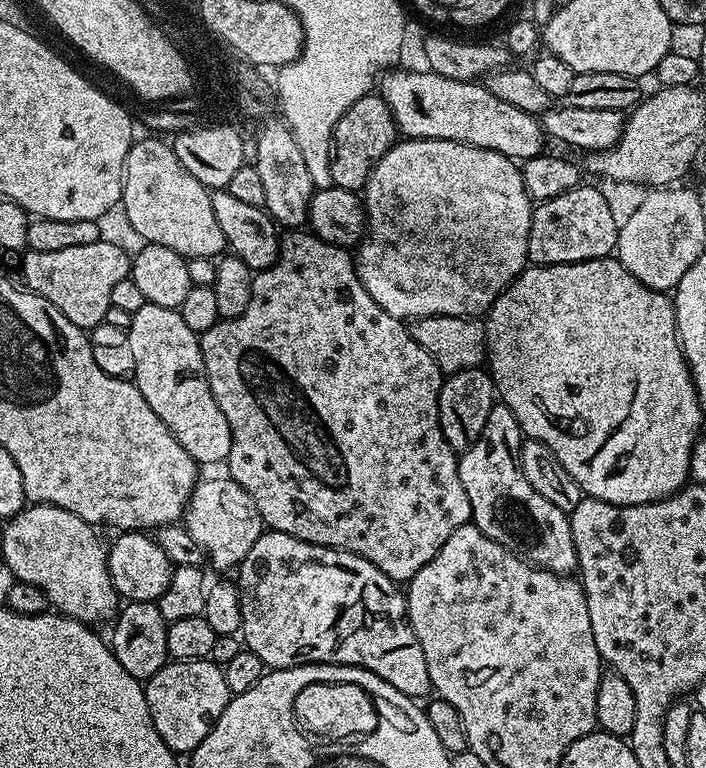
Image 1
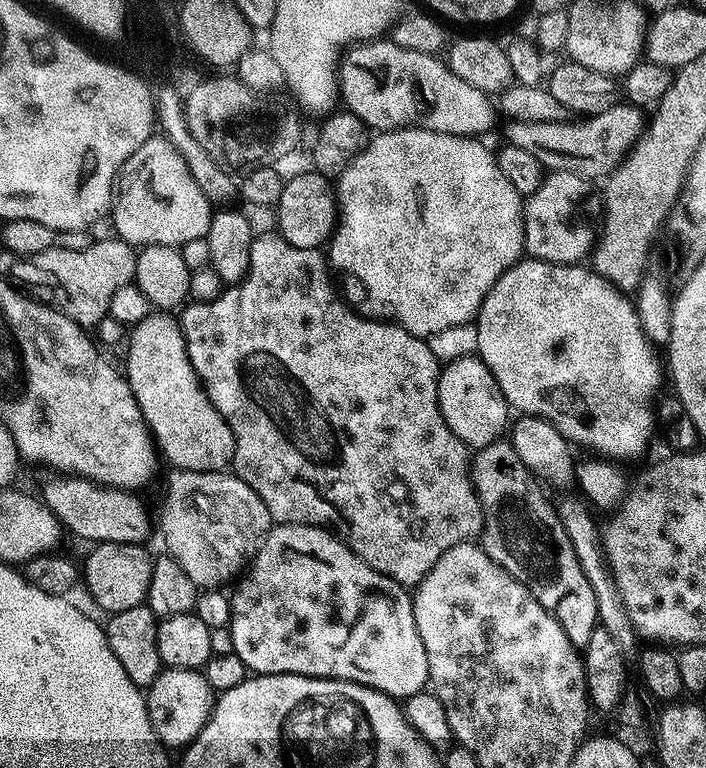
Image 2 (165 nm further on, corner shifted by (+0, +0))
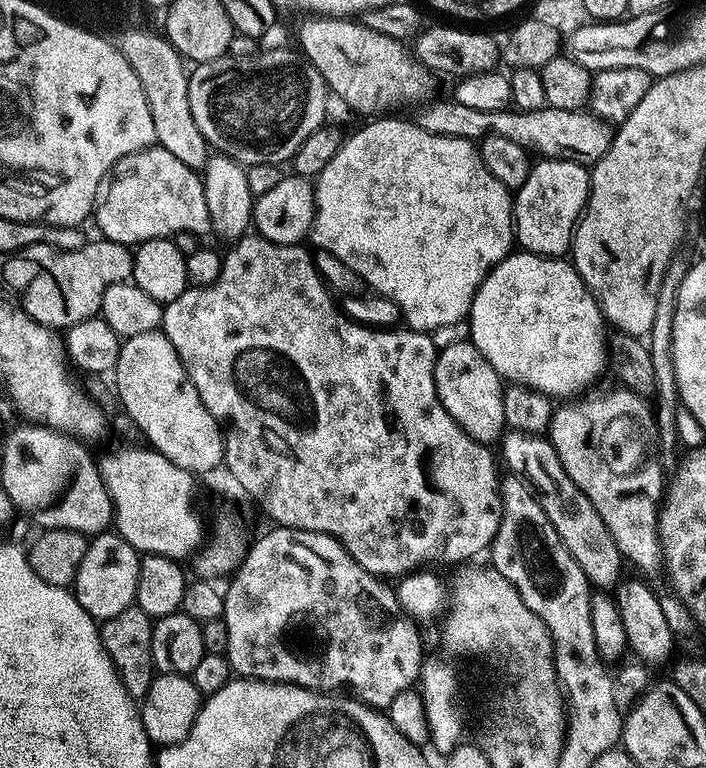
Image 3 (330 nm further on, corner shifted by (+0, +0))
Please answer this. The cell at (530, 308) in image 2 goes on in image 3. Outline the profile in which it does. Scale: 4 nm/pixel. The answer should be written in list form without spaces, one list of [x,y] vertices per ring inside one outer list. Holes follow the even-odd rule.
[[[513,251],[490,270],[477,290],[470,323],[473,346],[482,350],[501,378],[527,384],[553,398],[568,398],[587,389],[592,376],[604,368],[604,314],[567,259]]]

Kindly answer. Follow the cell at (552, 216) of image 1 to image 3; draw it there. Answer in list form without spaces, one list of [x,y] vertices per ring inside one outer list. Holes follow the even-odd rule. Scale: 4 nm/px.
[[[537,159],[533,163],[530,174],[522,186],[514,192],[514,240],[525,252],[533,252],[536,256],[554,256],[564,258],[572,247],[572,236],[576,232],[576,223],[588,205],[588,185],[590,172],[587,167],[573,160]]]

